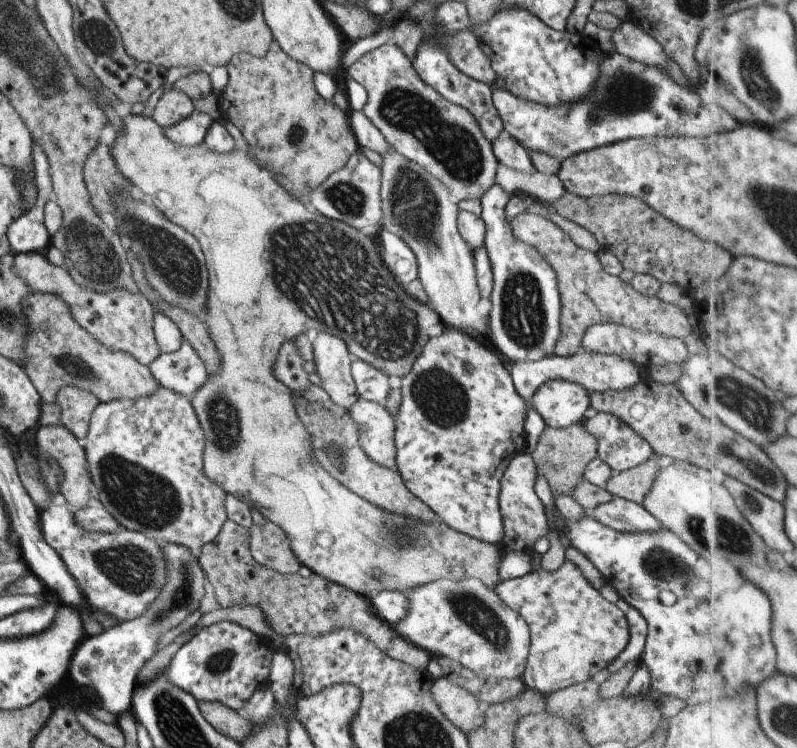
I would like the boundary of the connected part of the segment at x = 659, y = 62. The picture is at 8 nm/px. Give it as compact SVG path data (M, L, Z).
M631 20L624 21L611 31L611 42L614 44L615 52L665 71L664 64L667 56L660 44L647 36L643 29L638 29Z

